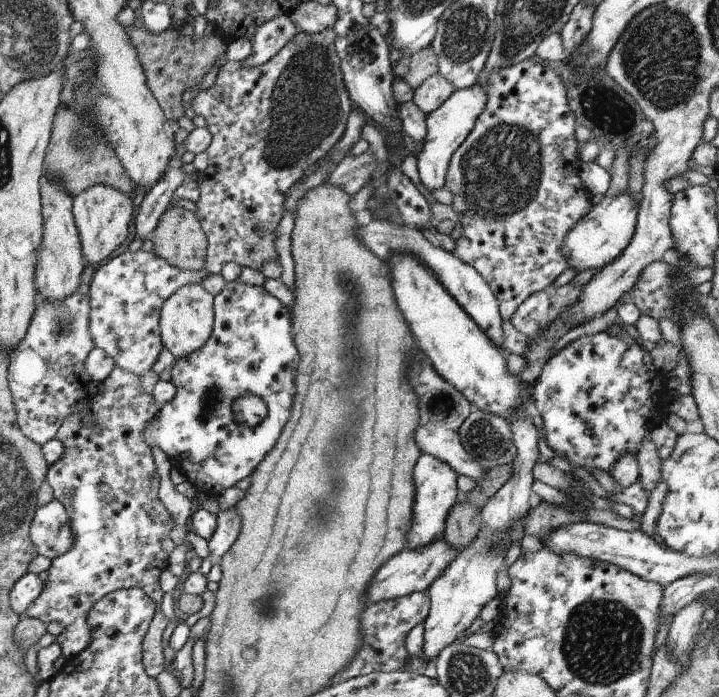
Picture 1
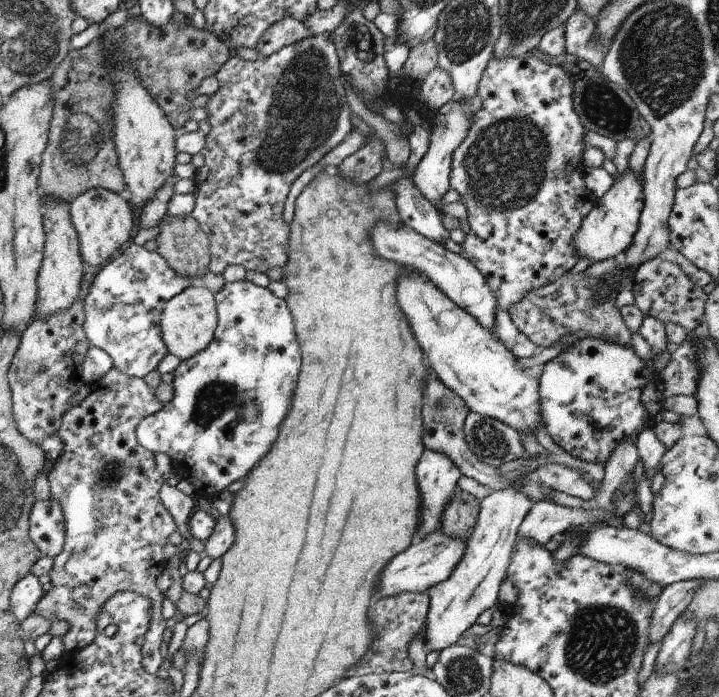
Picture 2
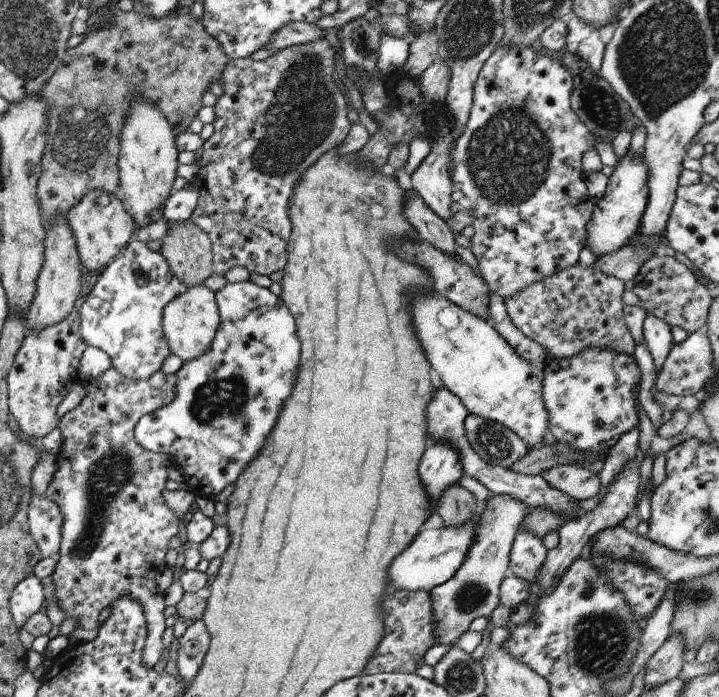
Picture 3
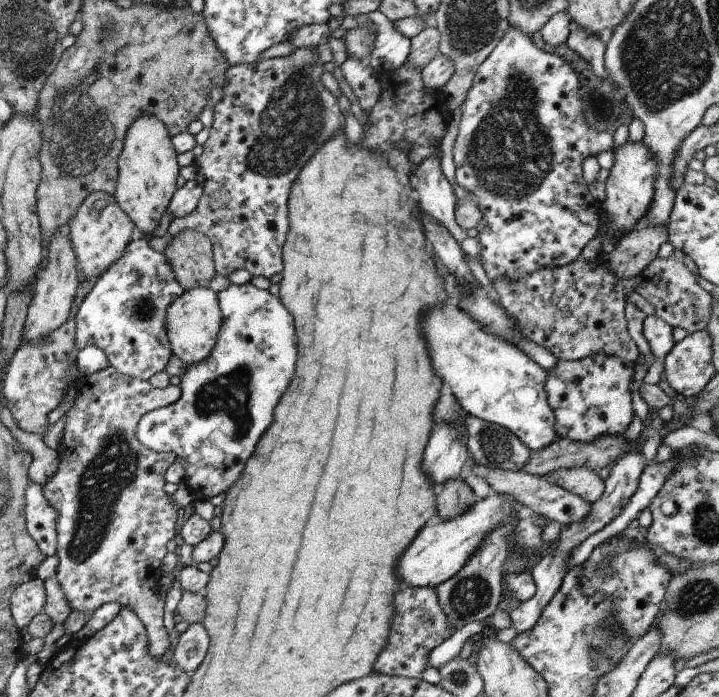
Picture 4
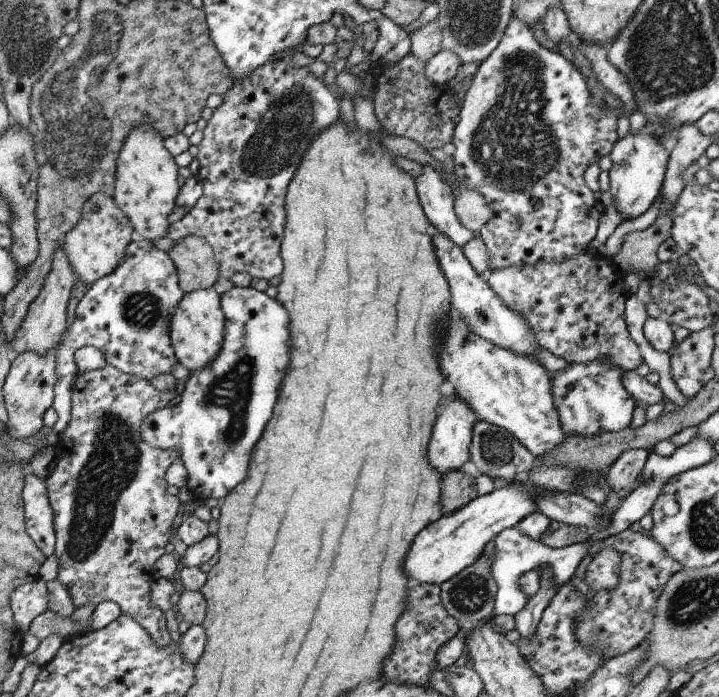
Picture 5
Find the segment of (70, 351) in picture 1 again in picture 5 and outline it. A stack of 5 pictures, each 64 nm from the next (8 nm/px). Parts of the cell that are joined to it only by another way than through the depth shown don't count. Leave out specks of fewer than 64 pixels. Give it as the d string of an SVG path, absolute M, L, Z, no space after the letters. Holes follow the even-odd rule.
M58 346L48 350L46 354L36 354L32 350L22 354L13 354L11 366L3 388L4 402L8 412L6 430L12 439L30 438L38 434L44 424L44 413L54 402L56 374L56 350Z

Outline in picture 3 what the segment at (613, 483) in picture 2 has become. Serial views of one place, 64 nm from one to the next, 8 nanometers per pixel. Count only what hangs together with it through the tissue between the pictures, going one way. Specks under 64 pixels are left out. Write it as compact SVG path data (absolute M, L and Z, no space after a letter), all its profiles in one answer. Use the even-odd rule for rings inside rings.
M639 427L622 434L618 439L618 442L610 448L603 463L600 465L600 492L598 496L594 498L588 498L588 500L578 501L581 511L588 512L593 510L602 502L608 486L612 485L612 482L616 479L616 476L620 474L620 470L636 457L638 449L639 439Z

